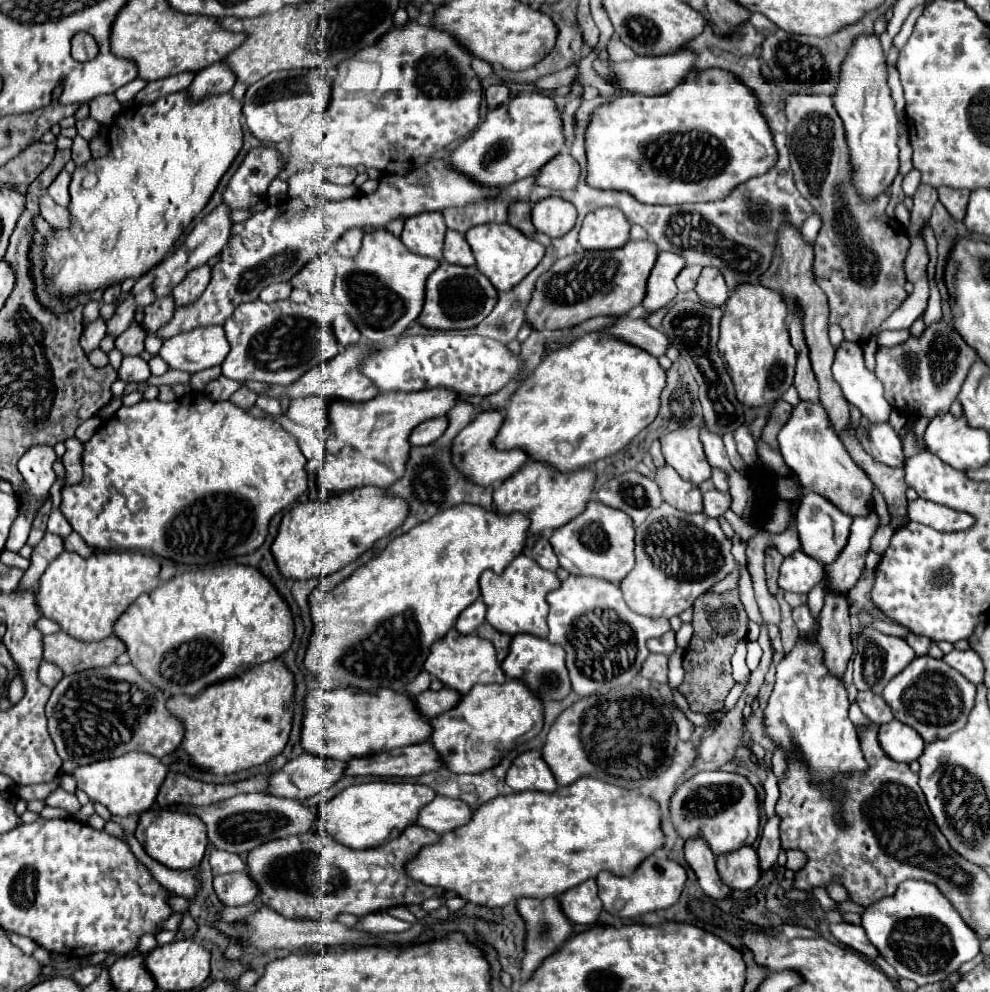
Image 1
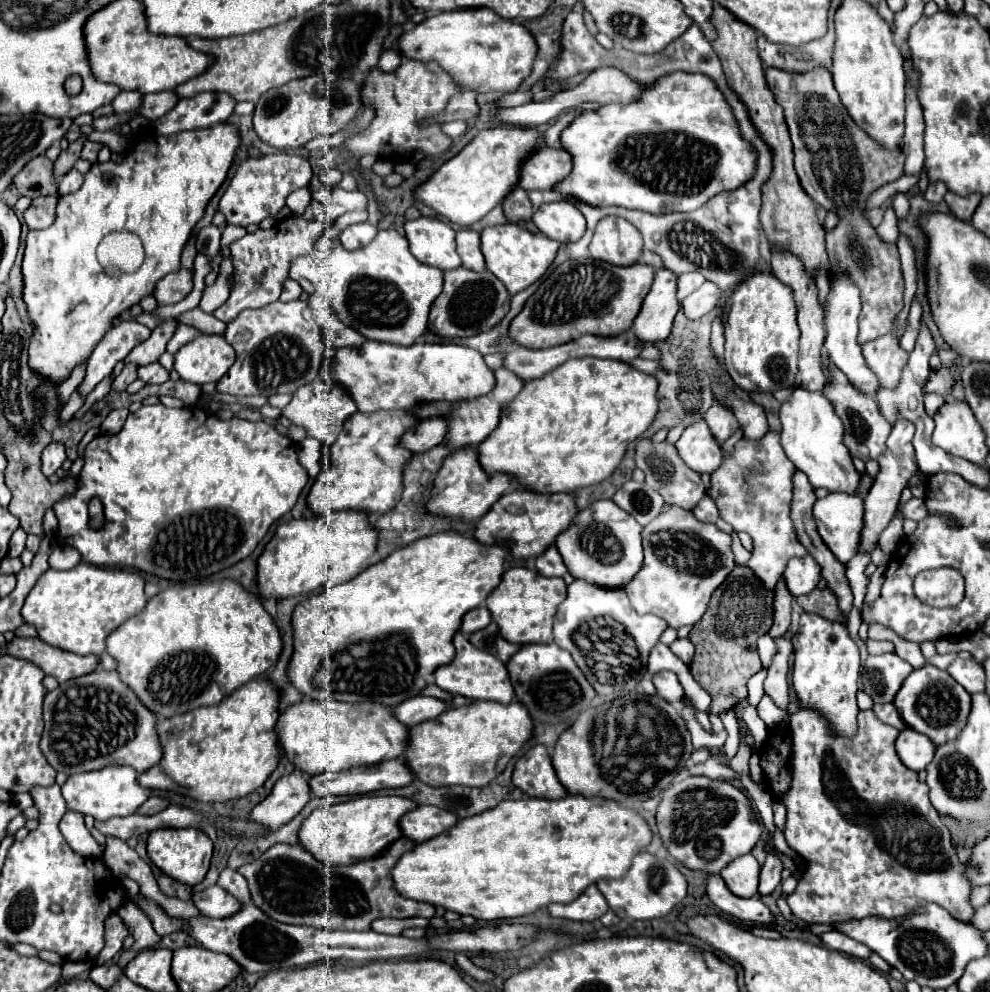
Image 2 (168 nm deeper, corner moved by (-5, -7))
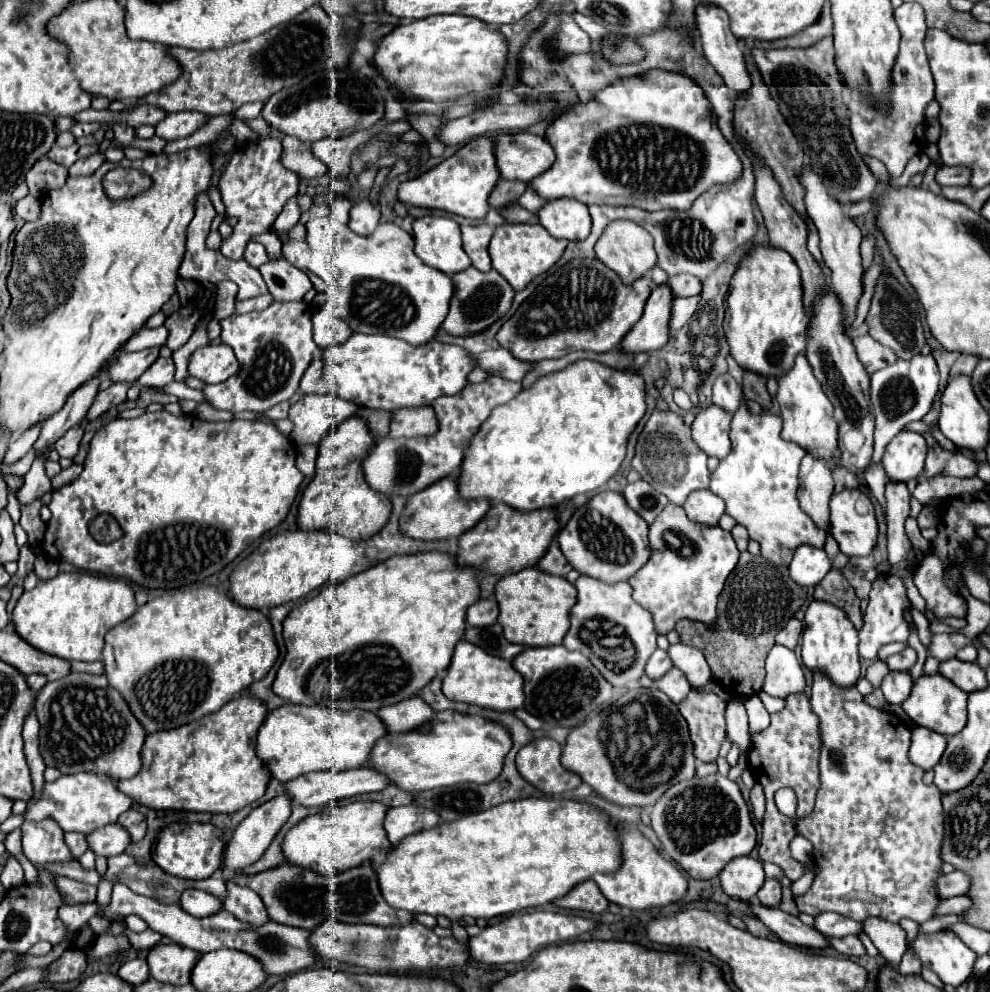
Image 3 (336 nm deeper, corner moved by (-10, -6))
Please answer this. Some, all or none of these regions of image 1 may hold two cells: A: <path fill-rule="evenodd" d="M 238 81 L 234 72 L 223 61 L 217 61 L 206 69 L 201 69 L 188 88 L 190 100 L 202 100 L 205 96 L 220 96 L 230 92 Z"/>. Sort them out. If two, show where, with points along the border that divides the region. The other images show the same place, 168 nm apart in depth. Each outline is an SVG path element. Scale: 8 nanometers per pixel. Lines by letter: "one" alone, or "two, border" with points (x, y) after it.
A: one

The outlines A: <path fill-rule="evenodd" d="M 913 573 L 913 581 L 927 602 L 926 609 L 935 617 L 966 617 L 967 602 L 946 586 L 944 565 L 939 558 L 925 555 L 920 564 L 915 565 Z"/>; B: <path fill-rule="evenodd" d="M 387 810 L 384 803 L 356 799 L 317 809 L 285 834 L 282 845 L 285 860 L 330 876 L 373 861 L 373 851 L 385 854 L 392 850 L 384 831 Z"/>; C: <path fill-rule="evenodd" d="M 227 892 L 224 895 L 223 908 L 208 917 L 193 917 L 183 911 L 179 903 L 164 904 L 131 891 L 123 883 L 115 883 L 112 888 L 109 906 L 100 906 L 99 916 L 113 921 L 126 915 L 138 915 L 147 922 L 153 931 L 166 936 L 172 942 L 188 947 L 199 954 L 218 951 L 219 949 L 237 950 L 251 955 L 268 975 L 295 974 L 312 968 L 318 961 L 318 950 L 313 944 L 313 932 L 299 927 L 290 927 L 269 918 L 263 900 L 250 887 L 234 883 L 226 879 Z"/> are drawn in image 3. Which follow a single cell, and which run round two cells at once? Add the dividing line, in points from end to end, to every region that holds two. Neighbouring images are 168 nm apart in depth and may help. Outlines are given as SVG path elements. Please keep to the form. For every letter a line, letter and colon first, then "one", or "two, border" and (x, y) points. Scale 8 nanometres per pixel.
A: one
B: one
C: two, border (223, 908), (249, 923), (262, 923), (270, 918)

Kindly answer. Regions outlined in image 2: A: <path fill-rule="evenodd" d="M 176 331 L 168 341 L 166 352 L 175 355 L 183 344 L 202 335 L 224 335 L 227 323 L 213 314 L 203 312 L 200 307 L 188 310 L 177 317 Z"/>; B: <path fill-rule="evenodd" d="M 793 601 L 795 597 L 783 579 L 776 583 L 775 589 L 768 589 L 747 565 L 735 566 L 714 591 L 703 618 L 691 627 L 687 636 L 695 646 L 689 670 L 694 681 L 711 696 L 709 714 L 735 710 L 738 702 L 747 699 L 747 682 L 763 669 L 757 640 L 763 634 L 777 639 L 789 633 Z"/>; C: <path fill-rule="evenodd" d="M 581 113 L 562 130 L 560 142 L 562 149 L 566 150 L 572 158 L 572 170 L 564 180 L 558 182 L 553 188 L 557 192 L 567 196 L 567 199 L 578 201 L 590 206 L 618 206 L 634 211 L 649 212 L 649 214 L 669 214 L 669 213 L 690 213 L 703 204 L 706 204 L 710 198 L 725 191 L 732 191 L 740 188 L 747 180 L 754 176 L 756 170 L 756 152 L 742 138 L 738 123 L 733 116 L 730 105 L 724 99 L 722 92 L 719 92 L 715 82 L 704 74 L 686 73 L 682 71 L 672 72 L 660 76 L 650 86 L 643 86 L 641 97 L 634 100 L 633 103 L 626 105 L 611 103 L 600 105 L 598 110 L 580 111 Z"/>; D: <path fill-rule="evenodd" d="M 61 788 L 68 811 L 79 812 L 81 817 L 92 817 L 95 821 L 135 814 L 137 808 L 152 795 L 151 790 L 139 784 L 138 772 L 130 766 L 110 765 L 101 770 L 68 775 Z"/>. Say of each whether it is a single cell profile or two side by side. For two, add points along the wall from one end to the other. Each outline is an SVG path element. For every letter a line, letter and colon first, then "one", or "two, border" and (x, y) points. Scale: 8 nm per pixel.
A: two, border (177, 323), (193, 325), (203, 334)
B: two, border (775, 589), (773, 611), (769, 633)
C: one
D: one

